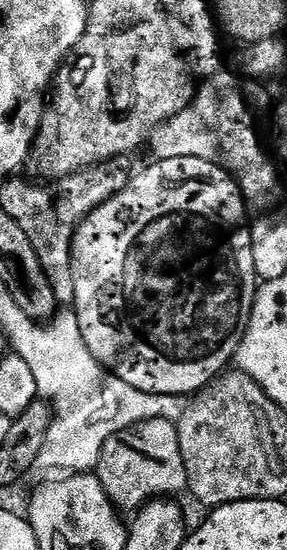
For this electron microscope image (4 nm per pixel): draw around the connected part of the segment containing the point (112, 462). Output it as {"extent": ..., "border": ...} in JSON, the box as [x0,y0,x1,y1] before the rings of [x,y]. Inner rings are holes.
{"extent":[95,420,188,512],"border":[[[146,420],[110,436],[102,448],[95,475],[117,511],[135,512],[147,502],[164,500],[188,490],[186,464],[178,440],[177,423],[170,420]]]}

